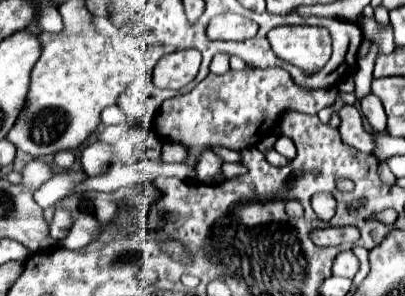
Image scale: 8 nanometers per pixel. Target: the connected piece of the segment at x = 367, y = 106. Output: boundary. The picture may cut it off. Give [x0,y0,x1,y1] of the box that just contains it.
[360,95,387,131]

